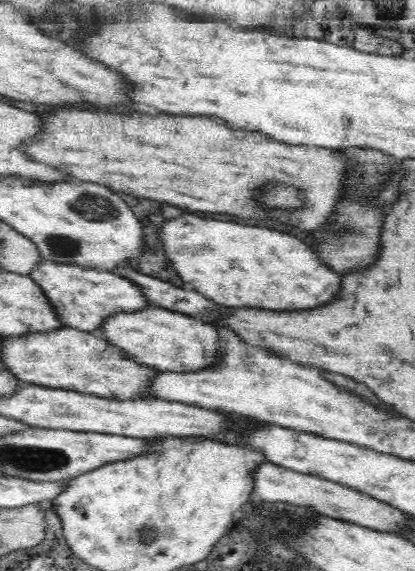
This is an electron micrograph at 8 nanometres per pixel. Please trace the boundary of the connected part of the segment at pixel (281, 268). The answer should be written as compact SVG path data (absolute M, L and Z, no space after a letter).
M181 214L157 228L157 236L177 278L225 307L313 308L331 300L339 288L339 276L329 271L309 246L279 230Z

